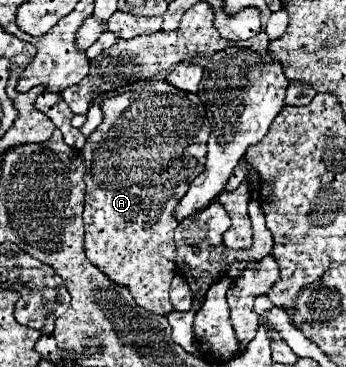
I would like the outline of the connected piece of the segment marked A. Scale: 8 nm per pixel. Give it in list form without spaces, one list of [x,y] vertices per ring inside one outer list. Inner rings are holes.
[[[159,79],[141,89],[107,95],[101,101],[101,109],[103,123],[87,137],[85,147],[81,149],[81,157],[87,165],[83,177],[87,185],[83,211],[85,253],[93,265],[109,275],[109,279],[125,285],[137,305],[163,315],[173,309],[169,301],[169,285],[175,275],[173,229],[177,227],[177,219],[173,219],[173,209],[205,165],[207,137],[211,131],[205,107],[197,93],[181,93],[181,89],[173,89],[165,79]]]

